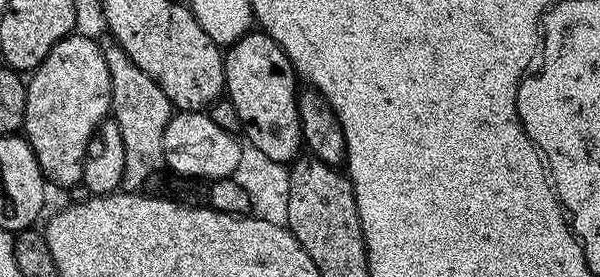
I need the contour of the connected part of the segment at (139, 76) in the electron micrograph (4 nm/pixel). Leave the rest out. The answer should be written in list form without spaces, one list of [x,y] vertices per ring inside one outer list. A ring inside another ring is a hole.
[[[110,42],[102,49],[104,62],[108,62],[108,74],[112,82],[112,98],[110,107],[112,118],[120,126],[120,135],[124,138],[124,178],[122,188],[127,192],[138,192],[148,182],[153,172],[163,167],[164,130],[168,130],[168,122],[172,115],[172,105],[168,94],[156,86],[156,82],[124,50],[119,44]]]

